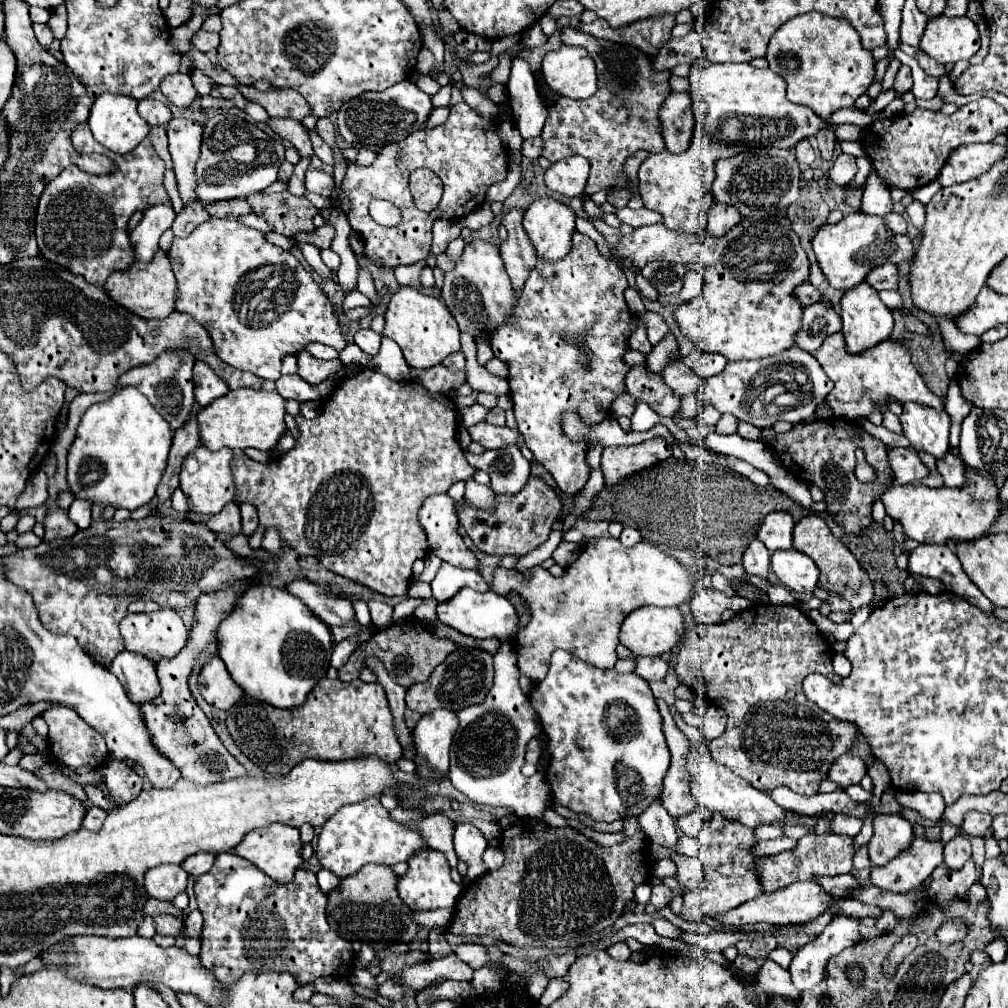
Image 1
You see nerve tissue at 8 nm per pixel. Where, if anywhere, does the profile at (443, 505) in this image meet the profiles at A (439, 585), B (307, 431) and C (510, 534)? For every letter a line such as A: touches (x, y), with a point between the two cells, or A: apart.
A: touches (459, 566)
B: touches (418, 517)
C: touches (456, 514)

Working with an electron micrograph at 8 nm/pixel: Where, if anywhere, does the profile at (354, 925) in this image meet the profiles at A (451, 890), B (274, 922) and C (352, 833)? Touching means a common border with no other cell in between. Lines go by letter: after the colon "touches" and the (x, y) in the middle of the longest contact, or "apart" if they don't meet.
A: touches (400, 896)
B: touches (330, 925)
C: touches (364, 865)

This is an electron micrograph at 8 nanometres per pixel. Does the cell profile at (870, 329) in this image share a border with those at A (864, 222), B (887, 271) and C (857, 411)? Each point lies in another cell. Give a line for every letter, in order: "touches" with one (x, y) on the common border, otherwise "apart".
A: touches (855, 286)
B: touches (870, 285)
C: touches (861, 352)

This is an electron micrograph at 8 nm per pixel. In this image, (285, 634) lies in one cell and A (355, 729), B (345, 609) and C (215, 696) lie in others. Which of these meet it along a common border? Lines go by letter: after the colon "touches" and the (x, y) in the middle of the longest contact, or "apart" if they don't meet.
A: touches (280, 707)
B: touches (307, 607)
C: touches (230, 674)

